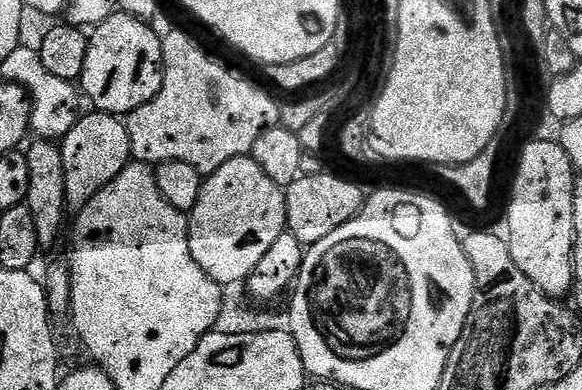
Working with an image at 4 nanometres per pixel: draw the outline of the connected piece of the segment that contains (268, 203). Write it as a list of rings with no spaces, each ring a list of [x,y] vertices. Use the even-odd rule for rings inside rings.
[[[251,155],[239,156],[226,162],[217,172],[211,173],[201,183],[200,193],[192,211],[187,213],[188,252],[198,267],[216,284],[227,286],[247,281],[248,275],[262,262],[266,250],[274,246],[274,242],[285,235],[284,192],[262,174]]]

